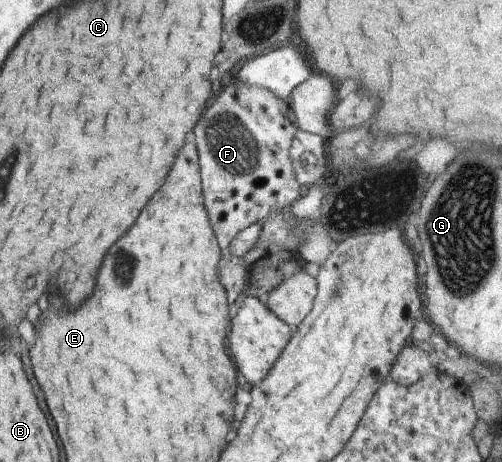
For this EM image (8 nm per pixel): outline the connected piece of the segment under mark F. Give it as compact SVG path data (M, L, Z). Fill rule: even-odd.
M230 81L227 83L221 91L216 95L215 100L211 102L211 104L206 105L201 111L201 117L199 117L199 121L197 121L197 125L195 125L195 129L193 129L194 137L194 146L196 149L196 154L198 155L198 166L200 171L200 184L202 187L202 204L204 205L205 211L208 215L208 220L211 226L211 229L214 231L214 236L216 237L220 255L224 255L228 258L228 264L221 269L221 285L225 290L225 293L229 299L232 299L242 293L242 283L245 281L246 271L243 271L243 262L241 256L234 256L229 251L229 244L231 240L246 227L249 227L251 224L255 222L263 222L265 219L272 214L277 213L277 211L282 211L284 209L287 210L290 203L295 201L299 197L299 186L300 184L296 180L294 175L294 169L292 166L291 158L288 154L288 149L291 143L291 140L294 138L295 132L298 130L298 125L295 121L295 116L293 110L291 109L290 102L288 98L277 97L272 94L272 91L265 89L264 87L257 86L248 86L239 84L235 81Z

